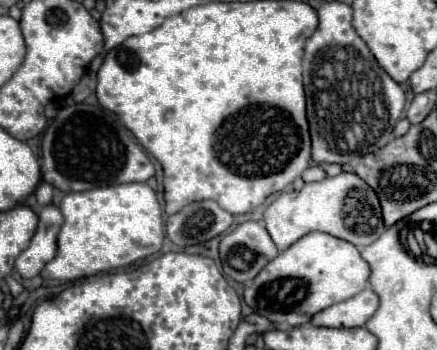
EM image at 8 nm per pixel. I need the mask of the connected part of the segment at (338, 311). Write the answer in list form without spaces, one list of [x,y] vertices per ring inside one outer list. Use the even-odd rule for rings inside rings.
[[[367,287],[355,297],[331,305],[329,309],[321,311],[319,315],[313,317],[313,325],[319,327],[363,327],[367,319],[377,311],[379,307],[379,297],[377,293]]]

